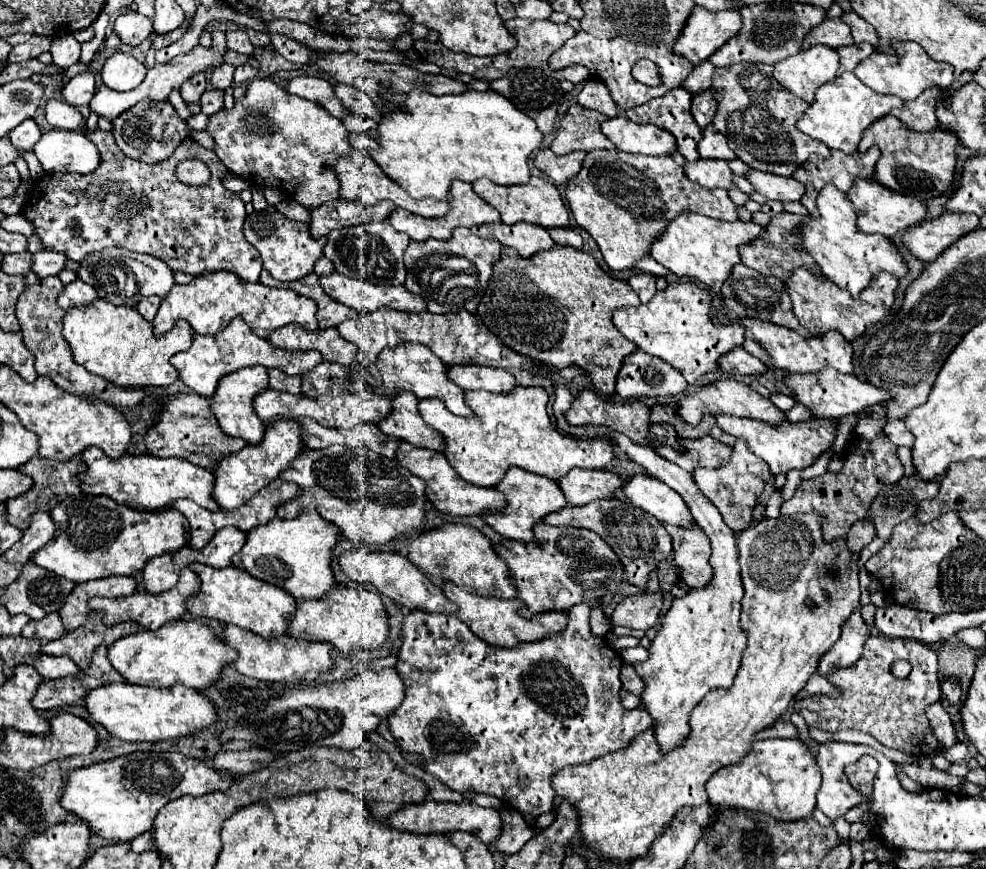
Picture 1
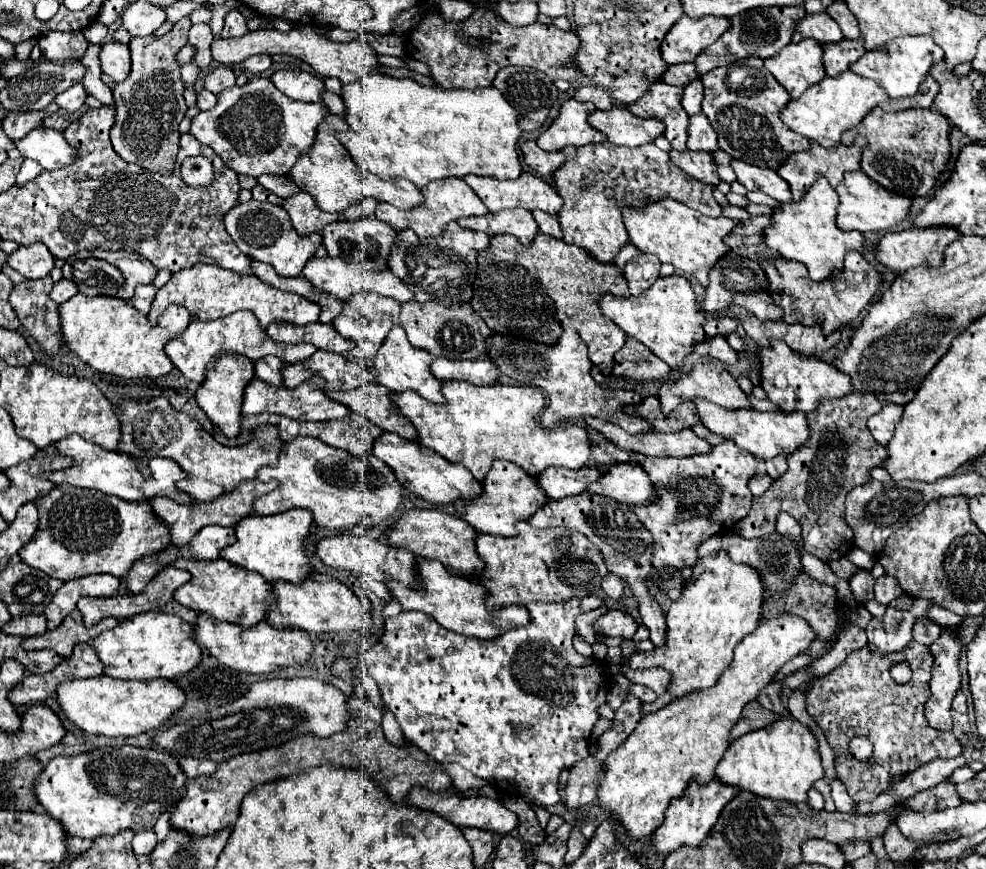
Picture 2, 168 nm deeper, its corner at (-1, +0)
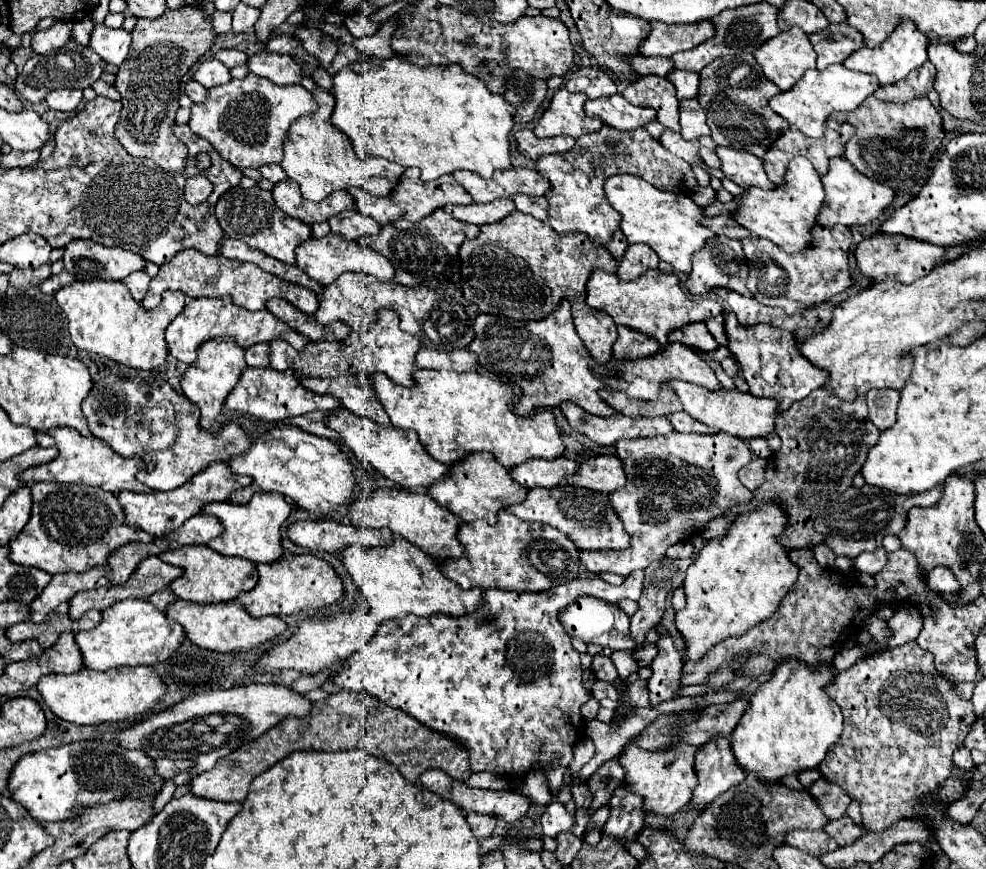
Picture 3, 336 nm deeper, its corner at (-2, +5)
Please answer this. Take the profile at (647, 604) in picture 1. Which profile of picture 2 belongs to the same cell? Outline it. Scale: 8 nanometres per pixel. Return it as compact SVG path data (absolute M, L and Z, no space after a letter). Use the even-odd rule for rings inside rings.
M610 610L604 616L600 616L594 624L594 628L604 632L606 636L622 636L622 638L632 638L638 626L640 626L638 620L624 610Z

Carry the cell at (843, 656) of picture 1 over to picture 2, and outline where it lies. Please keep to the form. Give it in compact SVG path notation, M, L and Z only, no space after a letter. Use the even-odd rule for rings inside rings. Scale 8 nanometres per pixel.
M860 570L860 572L856 572L856 574L852 576L852 580L850 580L850 590L852 590L854 600L856 600L860 606L862 606L864 602L868 602L868 600L874 598L872 586L874 586L874 578L870 576L868 570Z

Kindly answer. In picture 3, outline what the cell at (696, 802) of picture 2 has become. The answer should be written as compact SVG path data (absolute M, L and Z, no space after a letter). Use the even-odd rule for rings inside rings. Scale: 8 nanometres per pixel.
M715 737L715 741L701 745L695 753L695 771L699 777L699 785L691 801L695 809L705 809L715 797L719 797L719 793L725 793L731 785L739 785L747 775L731 753L731 741L723 737Z

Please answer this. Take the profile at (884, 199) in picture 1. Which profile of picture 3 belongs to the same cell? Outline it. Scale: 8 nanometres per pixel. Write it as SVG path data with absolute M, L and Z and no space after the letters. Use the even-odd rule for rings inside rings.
M833 157L829 161L829 171L827 171L827 175L821 177L821 183L825 189L825 201L823 201L823 207L819 211L817 223L823 227L833 227L837 223L847 225L847 227L871 223L895 199L893 189L889 189L887 185L881 185L877 181L867 179L865 175L855 171L855 167L843 157Z

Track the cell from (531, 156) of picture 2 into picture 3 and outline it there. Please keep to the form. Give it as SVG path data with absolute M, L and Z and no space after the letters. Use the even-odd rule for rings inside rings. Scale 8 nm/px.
M521 129L515 131L515 141L517 141L517 149L529 157L529 159L539 159L539 155L547 155L547 153L557 153L555 147L555 139L539 139L535 137L535 133L531 129Z

